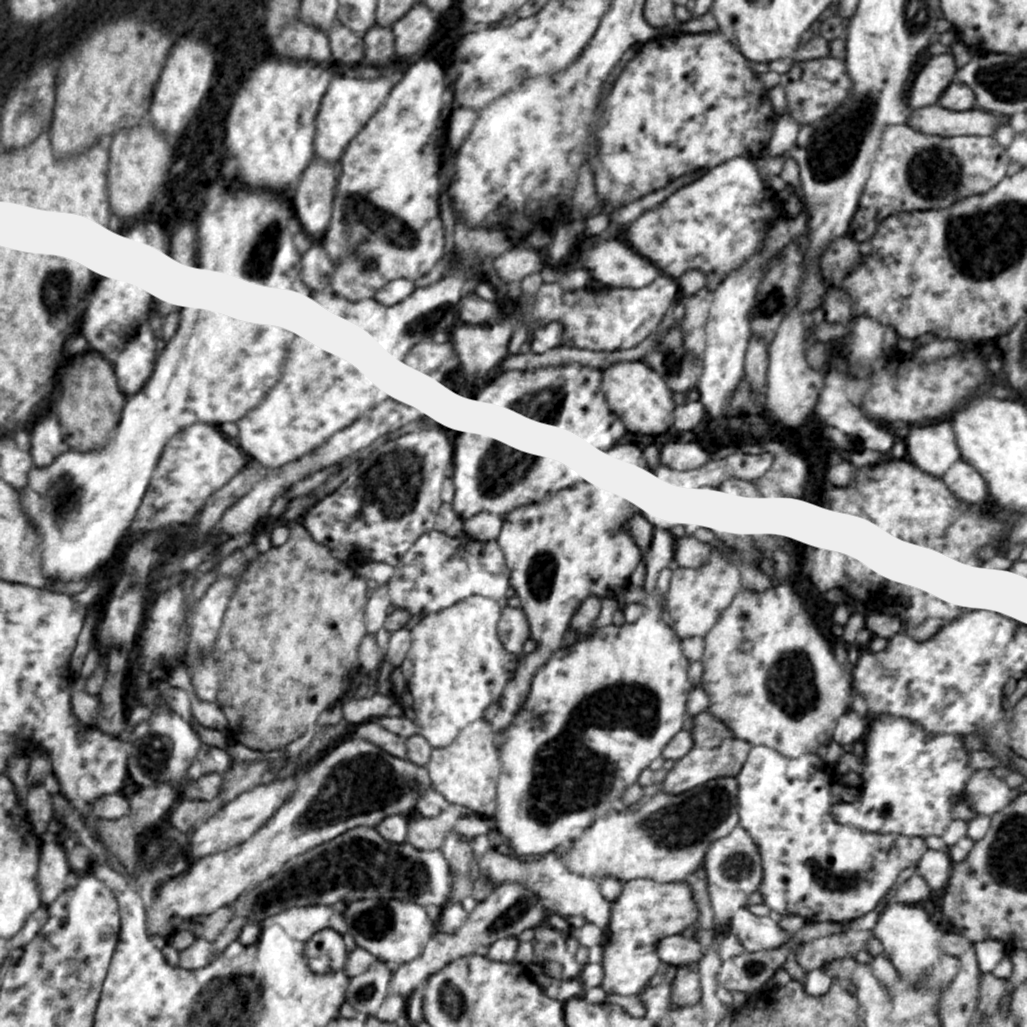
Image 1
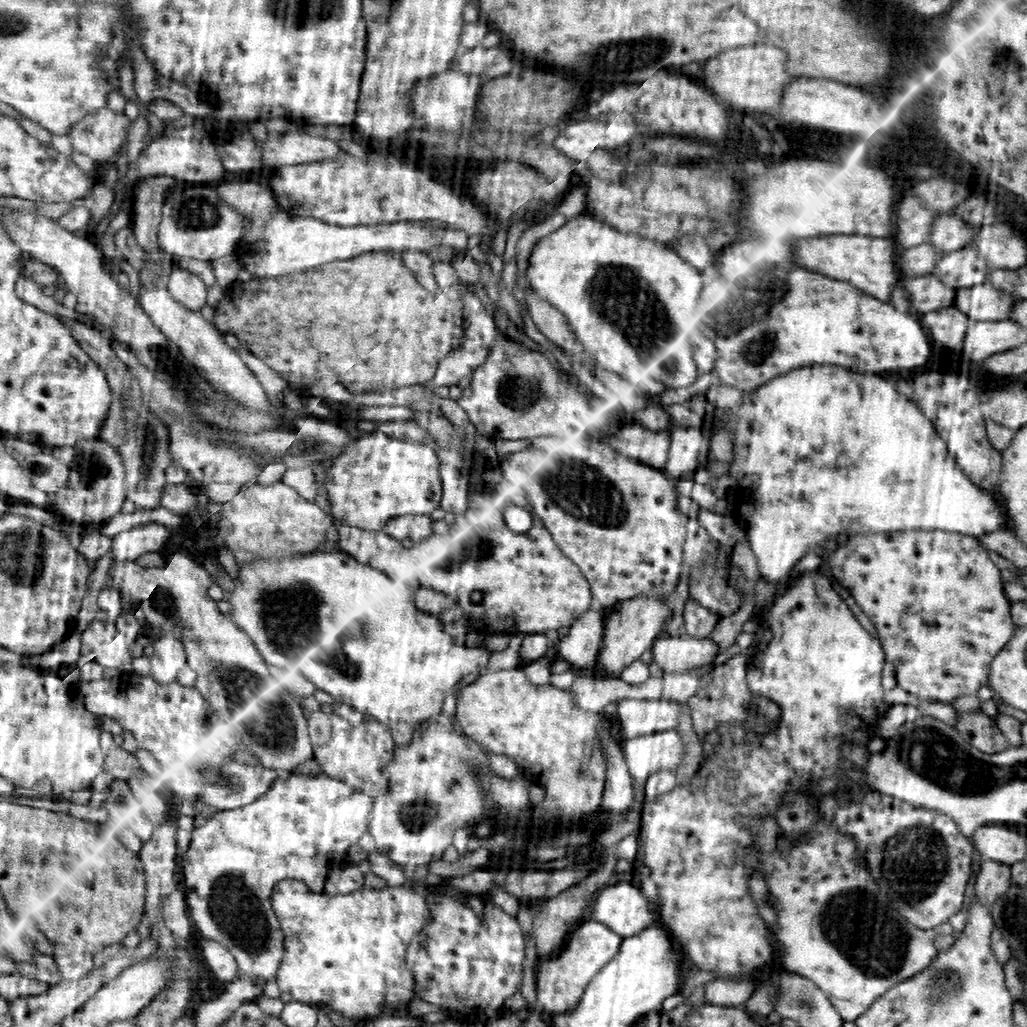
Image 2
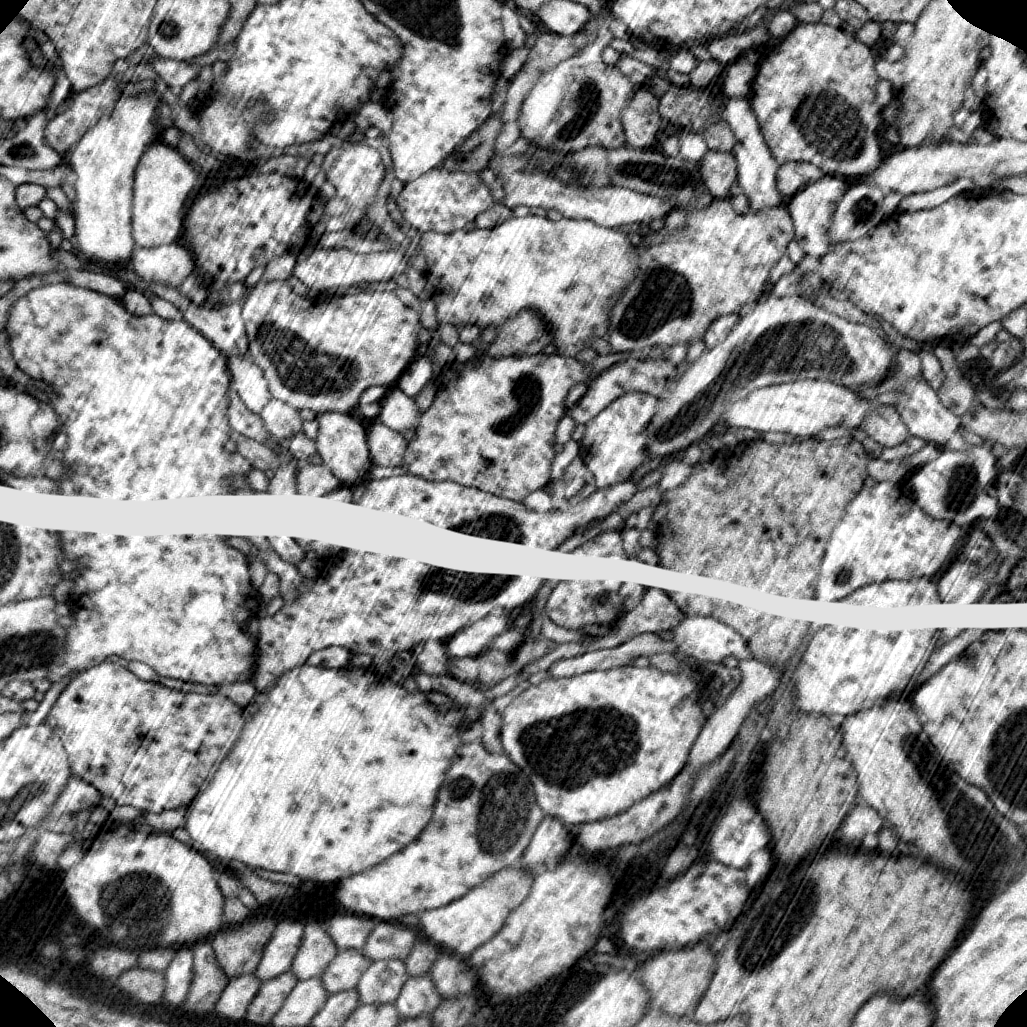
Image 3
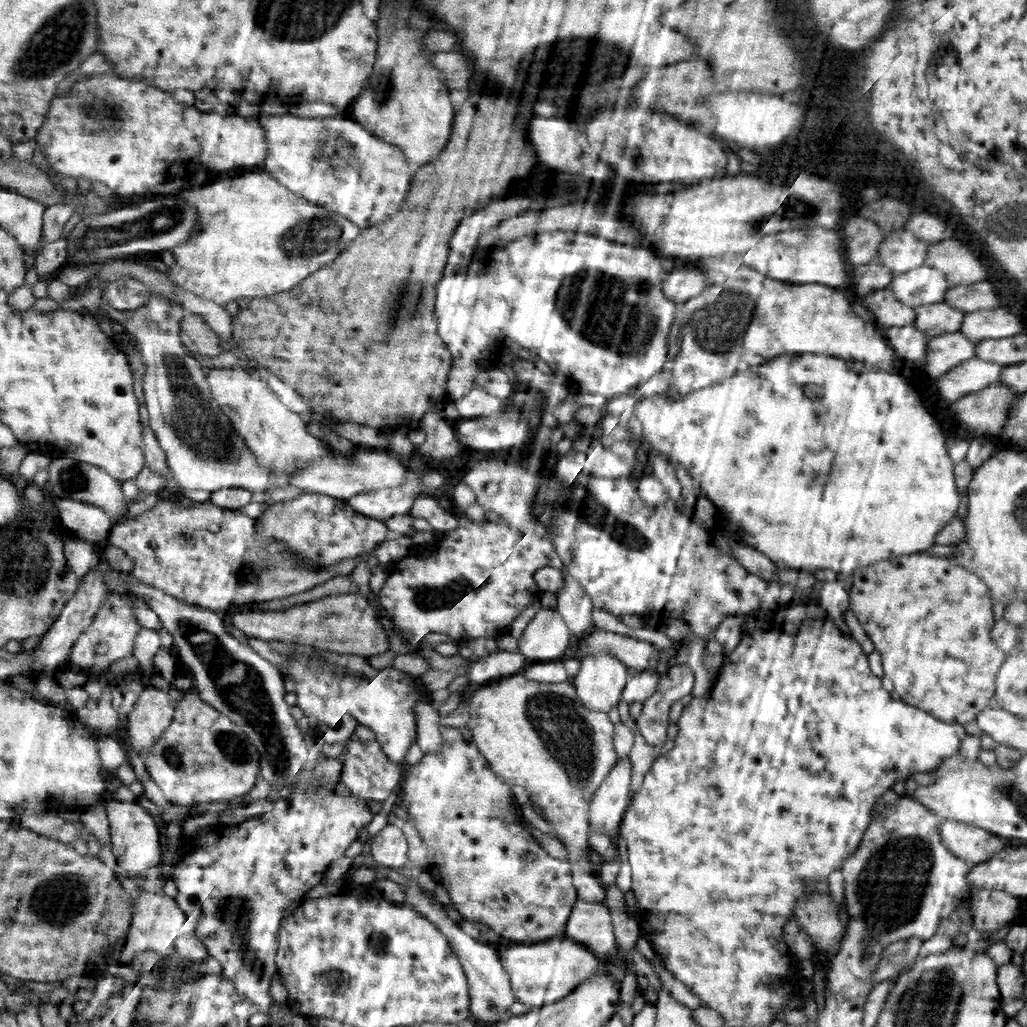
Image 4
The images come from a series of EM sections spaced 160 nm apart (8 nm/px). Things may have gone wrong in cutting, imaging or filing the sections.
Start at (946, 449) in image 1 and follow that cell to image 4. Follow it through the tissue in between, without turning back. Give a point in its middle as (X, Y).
(592, 925)

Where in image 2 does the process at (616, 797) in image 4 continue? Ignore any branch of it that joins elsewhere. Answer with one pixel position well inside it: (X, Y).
(645, 756)

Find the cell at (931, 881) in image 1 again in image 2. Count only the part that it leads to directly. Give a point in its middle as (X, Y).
(209, 1016)

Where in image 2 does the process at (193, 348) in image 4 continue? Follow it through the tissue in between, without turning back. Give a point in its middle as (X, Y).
(188, 288)

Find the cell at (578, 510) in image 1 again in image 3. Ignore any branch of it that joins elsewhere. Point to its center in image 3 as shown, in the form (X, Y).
(490, 427)

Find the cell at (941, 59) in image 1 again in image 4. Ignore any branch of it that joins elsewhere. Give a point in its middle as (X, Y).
(974, 846)

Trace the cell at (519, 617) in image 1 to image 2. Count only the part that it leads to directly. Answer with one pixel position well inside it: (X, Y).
(417, 528)

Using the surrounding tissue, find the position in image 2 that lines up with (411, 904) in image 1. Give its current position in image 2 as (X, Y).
(117, 490)

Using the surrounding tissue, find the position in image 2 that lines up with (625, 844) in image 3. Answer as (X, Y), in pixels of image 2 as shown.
(663, 207)

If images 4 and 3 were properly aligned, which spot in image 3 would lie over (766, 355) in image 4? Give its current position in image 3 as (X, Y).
(447, 809)

